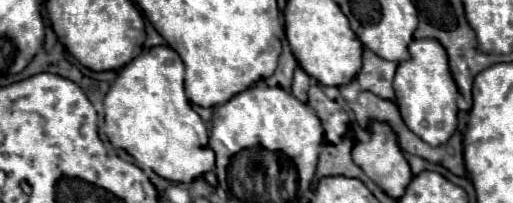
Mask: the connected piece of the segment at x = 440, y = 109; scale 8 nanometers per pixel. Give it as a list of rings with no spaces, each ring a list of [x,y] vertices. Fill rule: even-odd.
[[[414,39],[408,47],[410,59],[400,63],[394,77],[396,105],[402,113],[404,123],[428,145],[436,147],[450,139],[458,125],[456,95],[458,87],[448,69],[448,57],[444,47],[434,39]],[[440,125],[440,127],[438,127]]]

